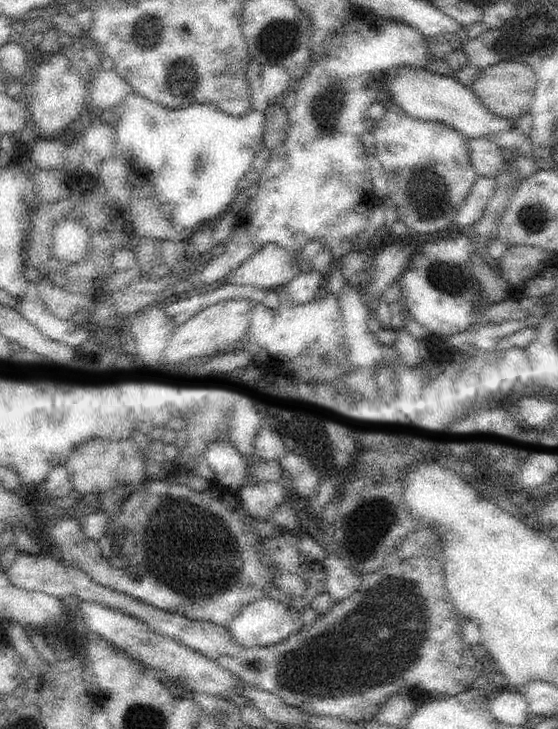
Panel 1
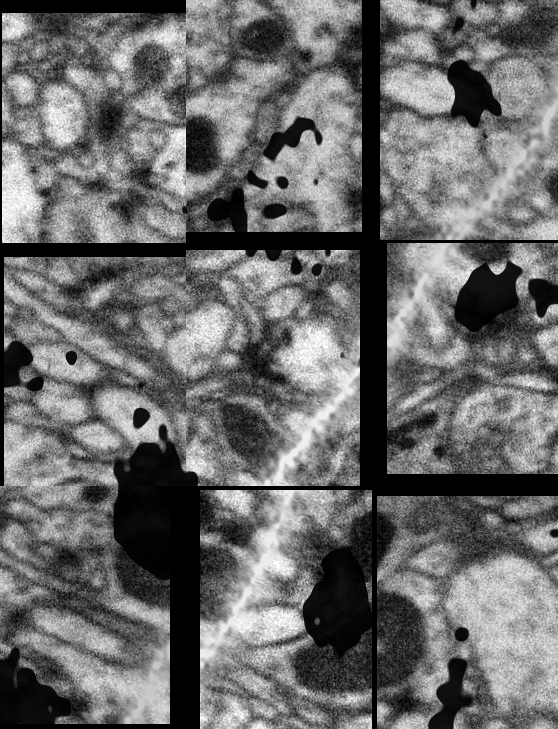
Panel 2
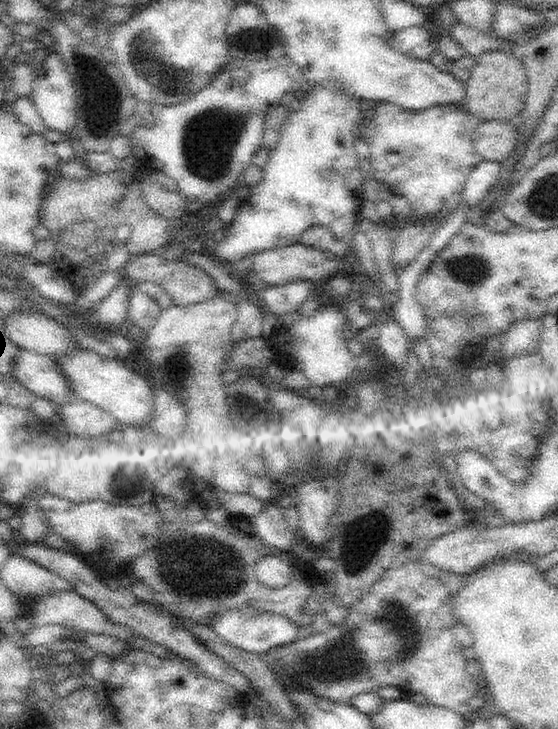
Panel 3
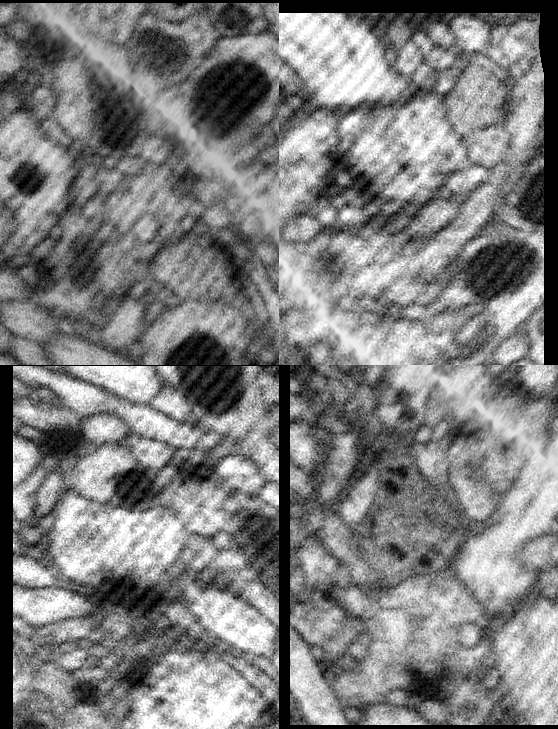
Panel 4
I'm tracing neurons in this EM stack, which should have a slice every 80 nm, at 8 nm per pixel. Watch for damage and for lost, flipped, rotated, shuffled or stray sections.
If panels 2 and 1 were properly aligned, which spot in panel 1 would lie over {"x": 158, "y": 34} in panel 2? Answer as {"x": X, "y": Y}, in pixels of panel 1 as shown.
{"x": 152, "y": 9}

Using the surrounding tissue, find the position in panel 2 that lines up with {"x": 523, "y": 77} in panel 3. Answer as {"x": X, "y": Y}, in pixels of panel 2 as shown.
{"x": 536, "y": 81}

